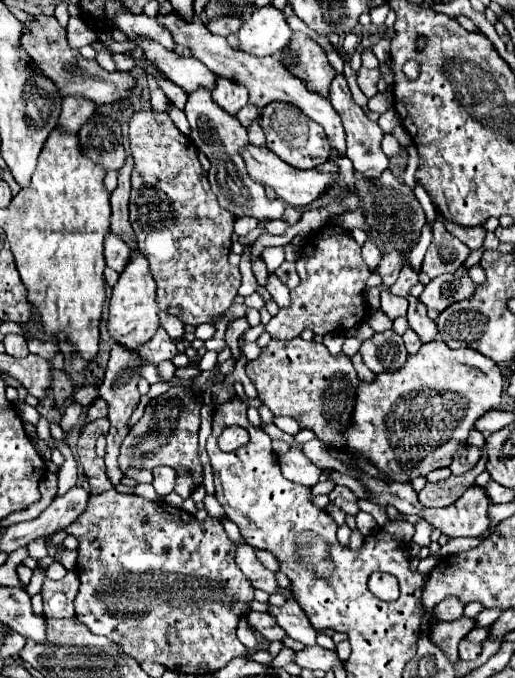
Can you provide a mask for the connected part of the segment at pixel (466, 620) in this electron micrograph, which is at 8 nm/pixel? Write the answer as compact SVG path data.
M460 617L456 621L440 621L436 625L432 625L432 631L430 631L430 641L434 645L438 645L444 655L450 659L450 661L458 661L458 643L460 643L460 637L468 635L476 625L476 619L474 617Z

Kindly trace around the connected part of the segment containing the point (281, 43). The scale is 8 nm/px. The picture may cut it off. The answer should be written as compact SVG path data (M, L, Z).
M276 7L256 9L256 13L246 19L238 31L238 49L254 57L266 57L280 53L292 37L292 29L286 17Z

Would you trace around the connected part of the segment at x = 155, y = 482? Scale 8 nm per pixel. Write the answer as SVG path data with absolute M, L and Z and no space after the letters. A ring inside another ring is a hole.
M156 467L152 469L152 487L160 497L166 497L168 493L174 491L174 483L176 483L176 473L172 473L172 469L168 467Z

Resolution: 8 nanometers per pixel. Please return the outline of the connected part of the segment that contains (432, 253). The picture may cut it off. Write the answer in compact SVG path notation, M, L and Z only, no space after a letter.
M440 219L432 221L432 243L426 251L422 271L434 279L444 273L452 273L454 269L462 267L470 249L460 243L454 235L450 235Z

